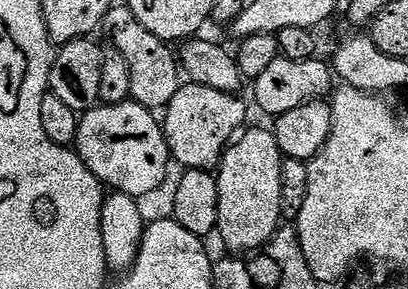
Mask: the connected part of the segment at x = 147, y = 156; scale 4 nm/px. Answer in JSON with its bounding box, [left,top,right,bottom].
[73,100,172,198]

